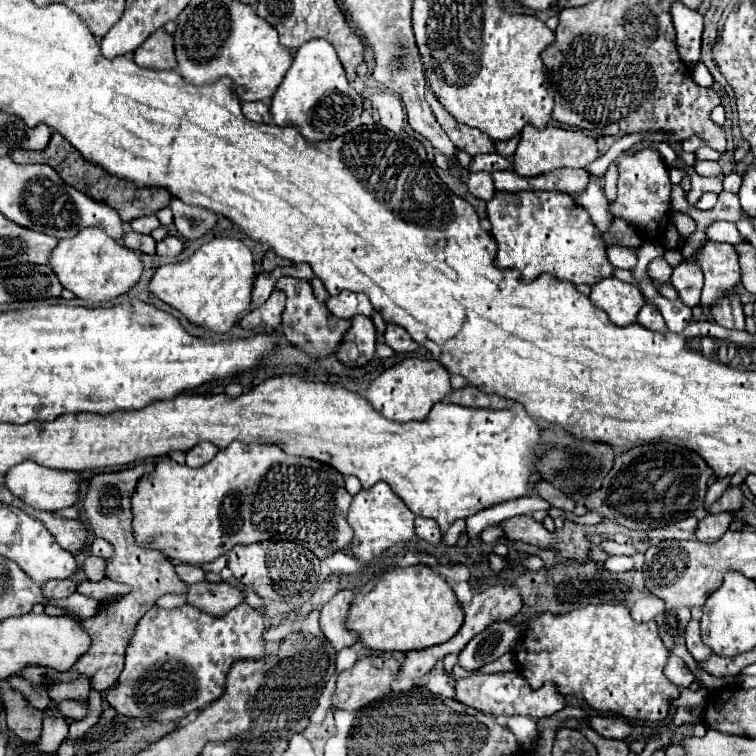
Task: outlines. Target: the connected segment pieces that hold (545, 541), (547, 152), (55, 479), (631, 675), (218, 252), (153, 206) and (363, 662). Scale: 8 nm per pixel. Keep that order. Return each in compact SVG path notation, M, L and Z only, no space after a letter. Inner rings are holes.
M511 517L497 525L503 529L503 539L507 541L521 541L537 545L541 549L547 549L551 543L557 541L557 533L549 533L543 523L535 521L533 517Z
M527 125L519 133L519 137L521 139L511 163L513 163L513 171L521 177L537 177L561 167L585 167L597 159L597 141L581 131L559 129L559 127L545 127L539 131Z
M23 461L15 465L11 471L7 471L5 487L15 493L19 499L23 499L27 505L43 511L59 511L65 507L71 507L79 499L79 487L83 479L73 471L61 471L61 469L49 469L31 461Z
M585 605L565 615L539 613L527 621L529 629L515 645L515 661L519 673L531 689L539 689L543 683L553 681L559 685L559 693L583 697L593 709L605 713L617 713L627 719L663 721L669 711L669 703L679 695L679 689L663 675L669 651L657 635L657 623L635 623L629 609L623 605Z
M217 237L201 245L187 261L159 267L151 277L149 291L183 313L193 325L205 327L213 333L227 333L249 309L253 283L253 255L245 243L231 237Z
M53 133L49 145L43 149L43 151L13 151L11 153L13 161L15 163L45 163L49 167L55 167L57 173L61 175L61 179L65 183L69 183L71 187L75 187L77 191L83 191L85 195L89 195L91 199L99 201L99 203L107 203L109 207L115 207L115 211L119 211L121 219L125 223L131 223L133 219L139 219L139 217L145 217L145 215L153 215L157 213L159 209L167 207L169 201L171 201L171 193L167 189L159 189L159 187L139 187L127 179L121 179L121 177L115 177L107 171L103 171L103 167L99 165L93 165L93 163L87 163L79 151L75 151L63 135L59 133ZM57 151L65 153L65 155L59 155Z
M361 657L351 669L337 675L337 687L331 697L331 705L345 711L357 711L365 707L389 691L397 671L399 661L393 657Z

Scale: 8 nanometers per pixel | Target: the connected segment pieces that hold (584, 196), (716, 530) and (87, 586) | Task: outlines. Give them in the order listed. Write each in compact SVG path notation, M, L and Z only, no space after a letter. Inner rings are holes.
M591 179L587 191L583 191L581 195L575 195L577 203L581 203L581 207L585 207L593 219L593 223L599 227L601 233L607 233L611 223L613 223L613 213L609 209L609 201L603 197L603 189L599 185L599 181Z
M719 513L719 515L707 515L703 517L699 523L697 523L697 529L695 529L695 537L699 541L705 541L705 543L713 543L717 541L731 525L733 521L733 515L731 513Z
M104 578L99 582L86 581L77 587L77 592L97 601L115 595L124 595L130 591L130 588L122 583L113 582L108 578ZM108 582L108 584L107 584Z

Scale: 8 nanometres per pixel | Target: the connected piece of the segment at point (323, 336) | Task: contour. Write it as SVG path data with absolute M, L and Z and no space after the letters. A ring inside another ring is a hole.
M279 277L275 287L287 295L283 325L281 325L285 339L293 347L301 349L303 353L307 353L313 359L323 359L331 353L337 353L337 347L341 345L351 323L343 321L343 319L335 319L335 315L331 315L331 311L327 311L327 305L315 299L309 281L295 279L295 277Z

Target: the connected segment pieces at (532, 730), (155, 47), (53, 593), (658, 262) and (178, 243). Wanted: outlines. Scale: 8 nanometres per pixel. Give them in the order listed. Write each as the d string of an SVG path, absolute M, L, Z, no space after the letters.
M511 716L505 725L517 739L524 750L530 751L537 747L538 730L534 719L525 716Z
M163 29L155 31L137 51L135 51L135 63L141 67L155 67L155 69L175 69L175 45L173 37L165 33Z
M61 579L61 581L47 581L43 585L43 595L45 599L65 599L71 593L75 593L75 583L71 579Z
M657 257L657 259L653 259L651 263L649 263L649 267L647 267L647 273L649 273L649 277L655 281L655 283L667 283L669 281L669 277L671 277L671 265L663 259L663 257Z
M167 237L157 243L157 255L179 255L183 251L183 241L179 237Z

